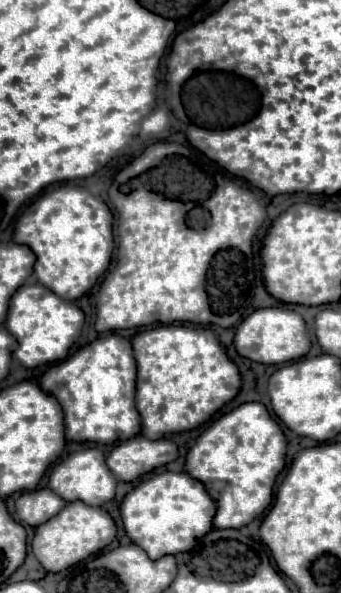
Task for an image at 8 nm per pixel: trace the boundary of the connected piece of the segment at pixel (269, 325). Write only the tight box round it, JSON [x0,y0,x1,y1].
[234,309,310,365]

